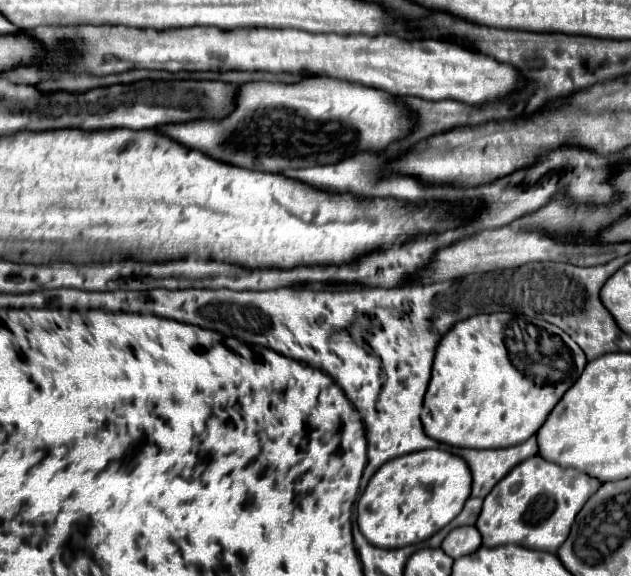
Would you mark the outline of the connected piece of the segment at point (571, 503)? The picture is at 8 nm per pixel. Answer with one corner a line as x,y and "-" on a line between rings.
540,456
520,462
484,498
484,506
476,522
476,528
482,534
482,546
520,544
556,554
558,546
566,540
578,510
584,506
586,498
598,490
598,484
602,482
596,482
596,478
590,478
580,470
556,466

